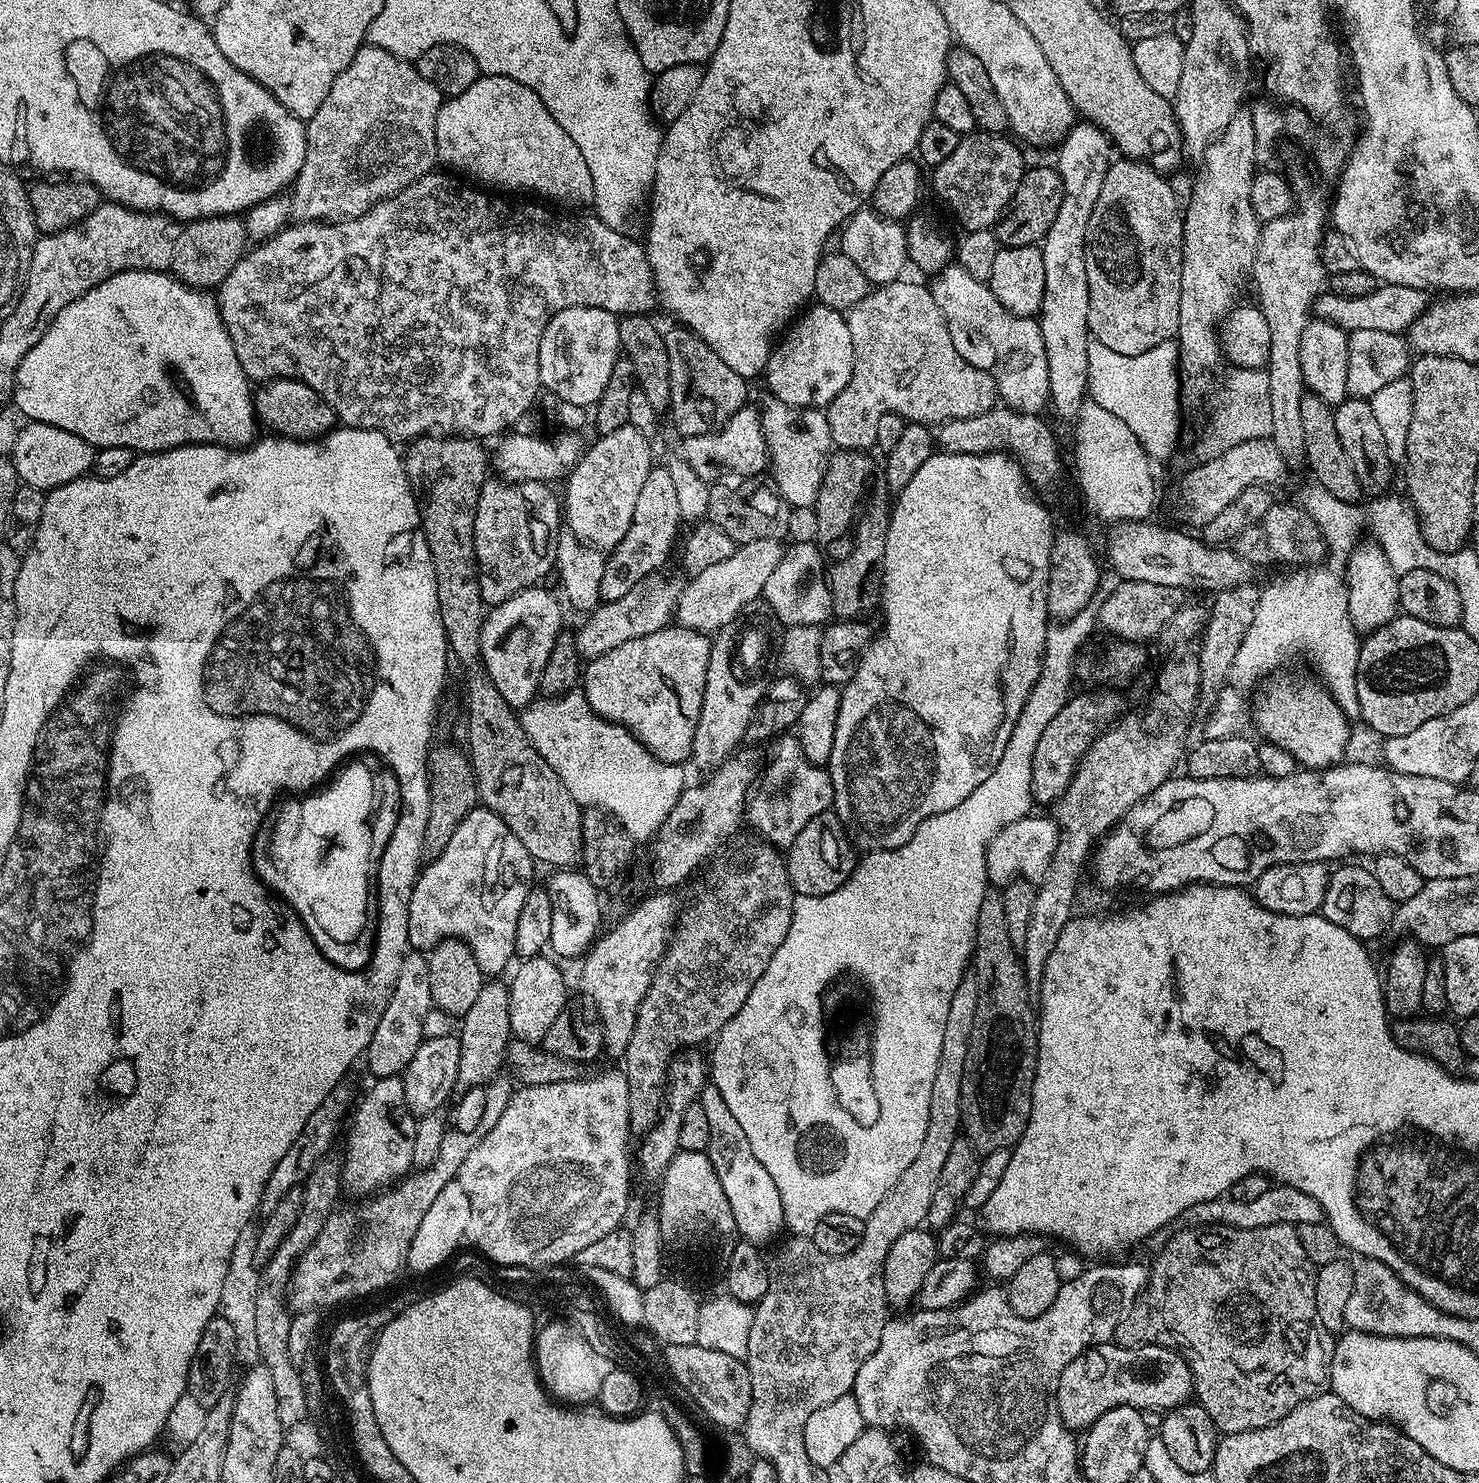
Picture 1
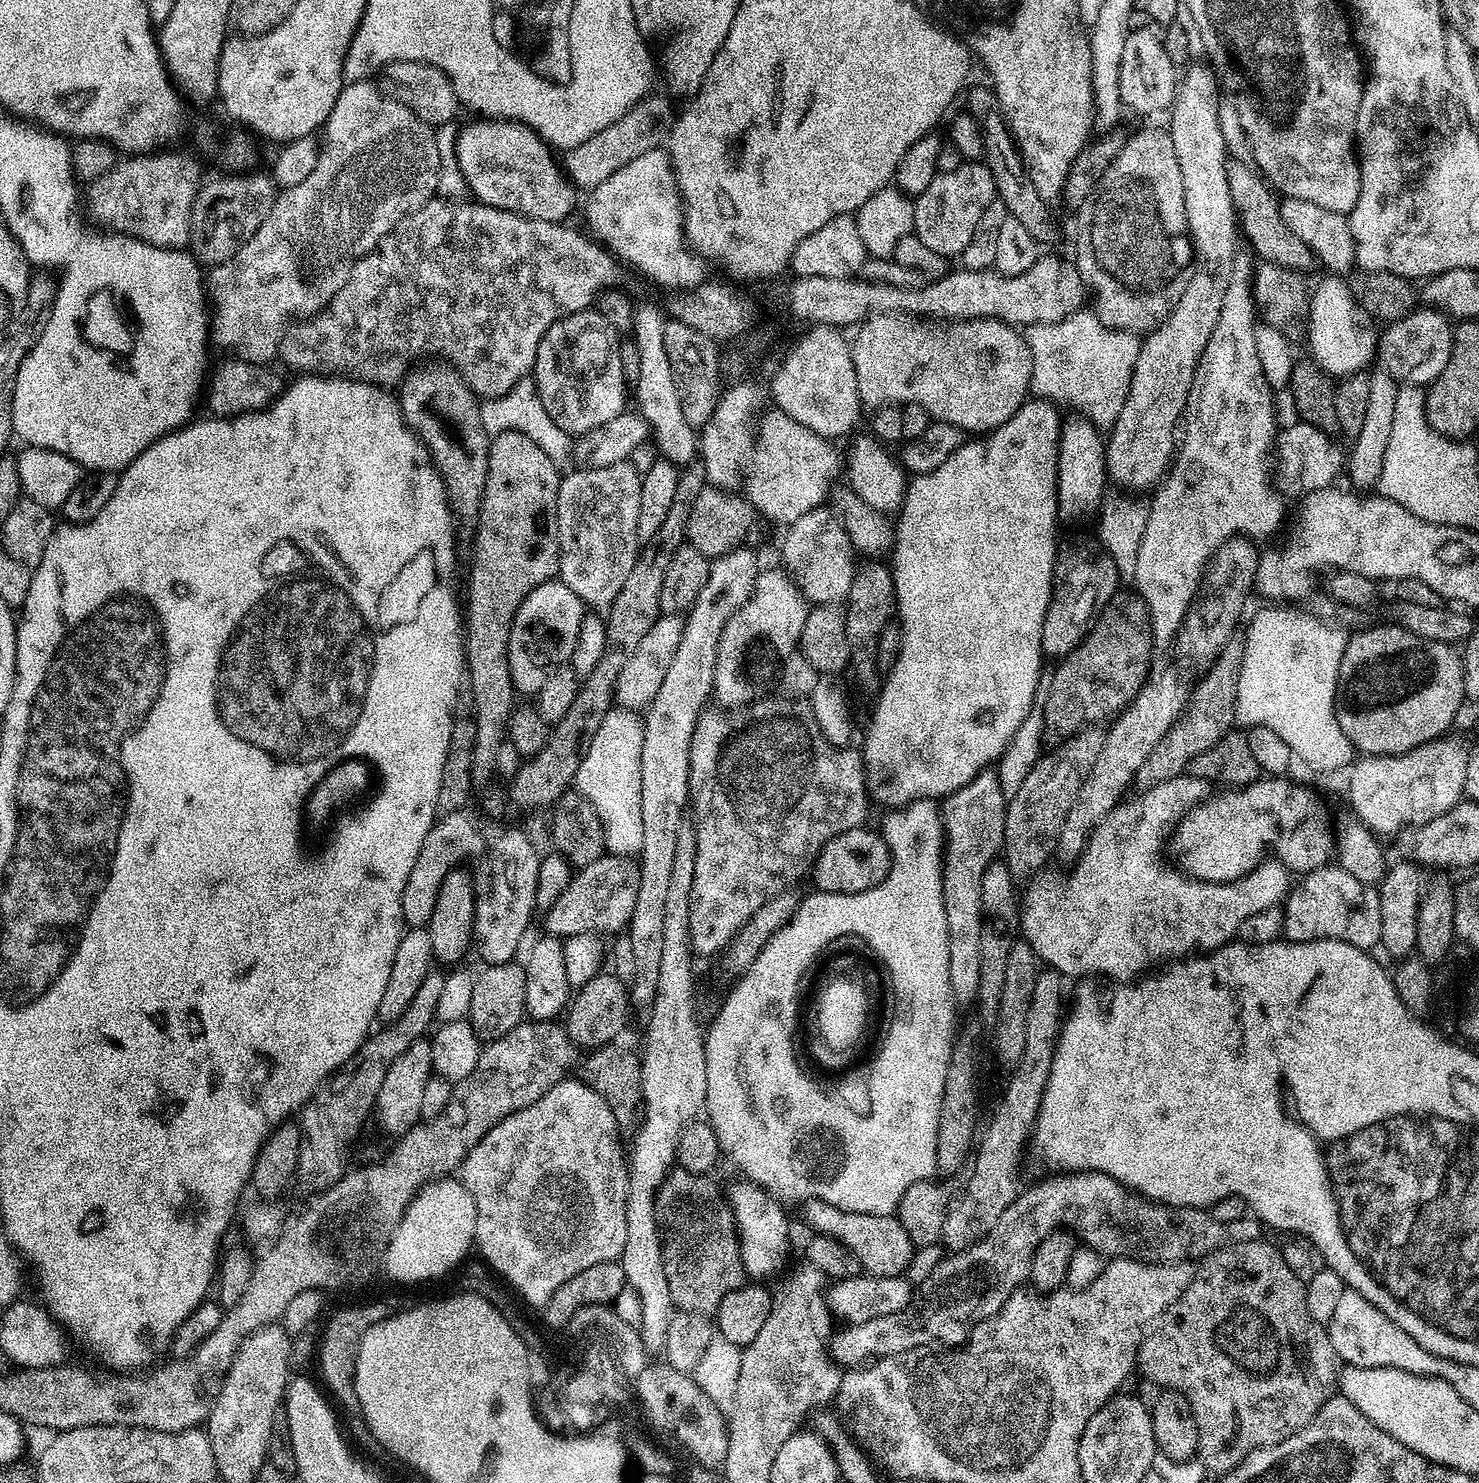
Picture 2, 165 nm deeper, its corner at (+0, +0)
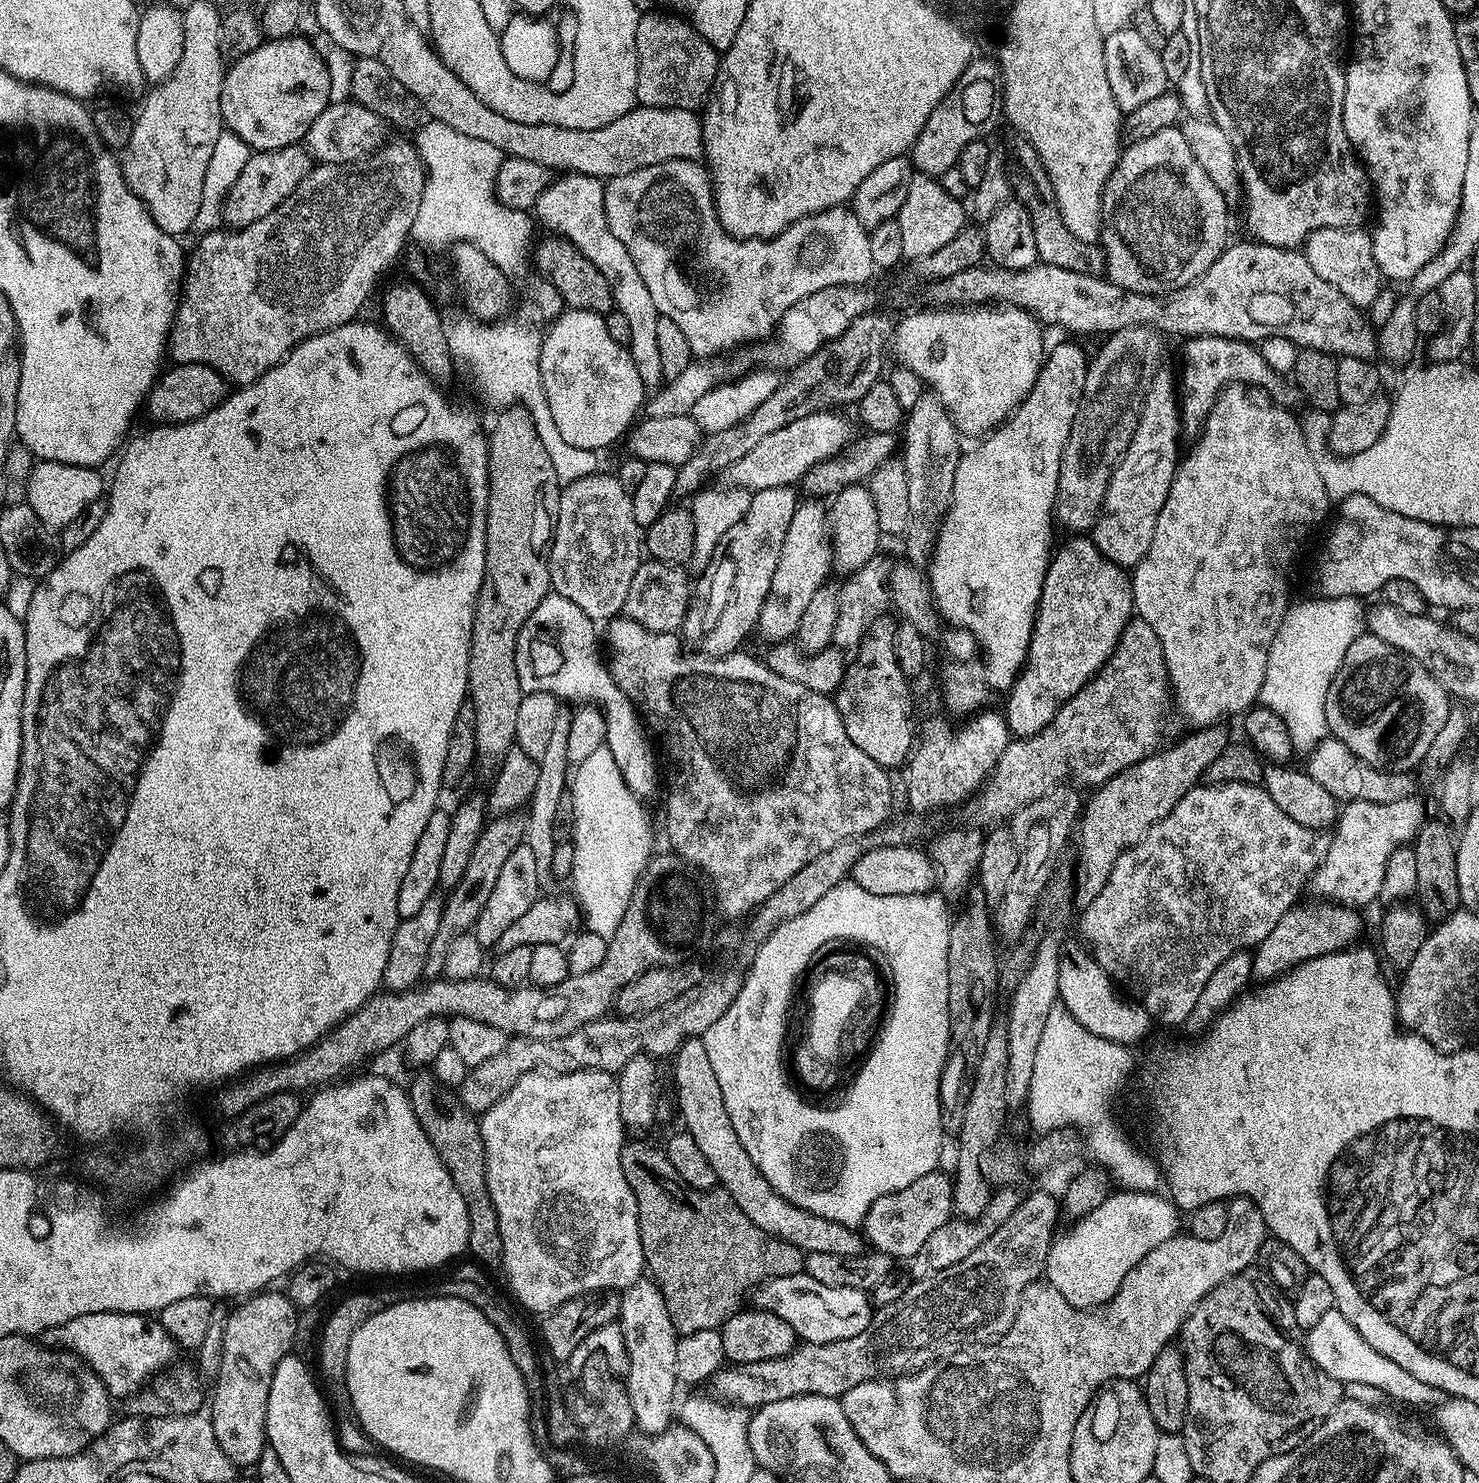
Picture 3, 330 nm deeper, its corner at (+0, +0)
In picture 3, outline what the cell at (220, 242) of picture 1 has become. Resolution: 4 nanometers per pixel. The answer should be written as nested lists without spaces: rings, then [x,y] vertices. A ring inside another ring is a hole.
[[[291,144],[269,152],[253,151],[248,157],[246,166],[242,166],[242,174],[238,182],[228,191],[222,205],[222,220],[229,229],[245,228],[258,218],[266,218],[266,214],[274,211],[312,171],[314,161],[300,144]]]

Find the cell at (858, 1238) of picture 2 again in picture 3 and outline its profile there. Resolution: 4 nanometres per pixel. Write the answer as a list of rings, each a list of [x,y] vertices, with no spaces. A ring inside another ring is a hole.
[[[699,1036],[683,1040],[680,1048],[674,1053],[676,1065],[672,1068],[672,1080],[676,1083],[676,1104],[680,1107],[680,1116],[684,1119],[683,1131],[698,1142],[702,1155],[710,1161],[714,1169],[716,1183],[738,1202],[738,1210],[775,1240],[785,1240],[801,1248],[805,1254],[842,1254],[856,1256],[865,1251],[866,1241],[856,1228],[847,1228],[833,1220],[822,1218],[818,1214],[810,1214],[798,1206],[794,1206],[786,1198],[782,1198],[766,1178],[754,1166],[754,1162],[742,1146],[730,1116],[726,1114],[726,1102],[722,1102],[722,1089],[718,1087],[718,1078],[714,1078],[714,1066],[710,1066],[710,1054],[706,1054],[706,1046]]]

